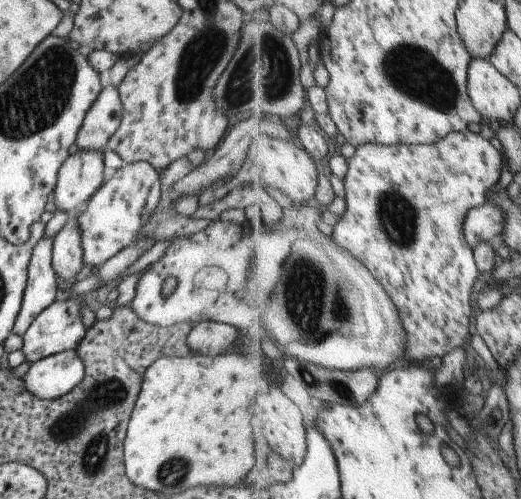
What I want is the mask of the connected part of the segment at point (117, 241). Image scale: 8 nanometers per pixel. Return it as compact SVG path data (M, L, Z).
M145 161L124 164L103 184L87 203L82 213L76 214L81 227L83 262L100 267L106 260L127 248L136 240L139 229L158 207L161 198L159 173Z

